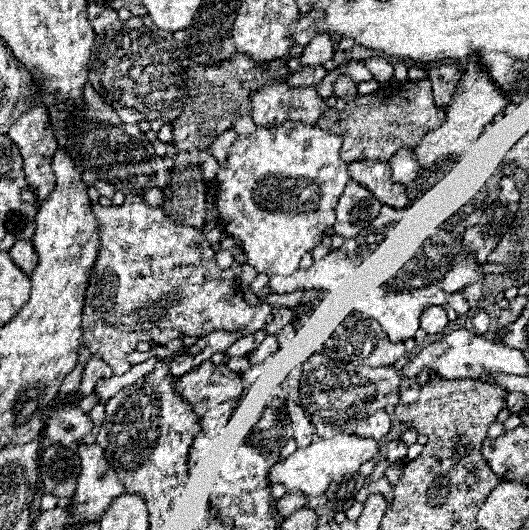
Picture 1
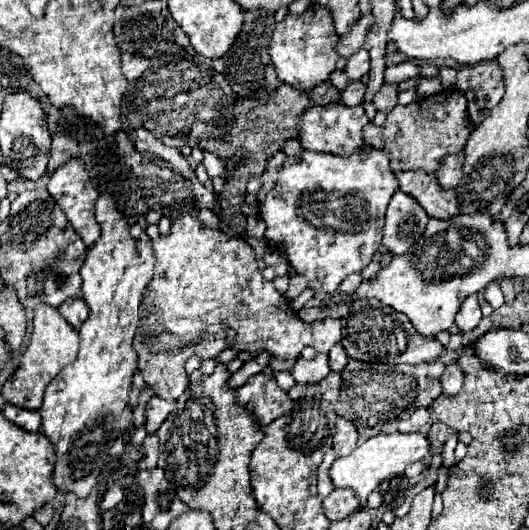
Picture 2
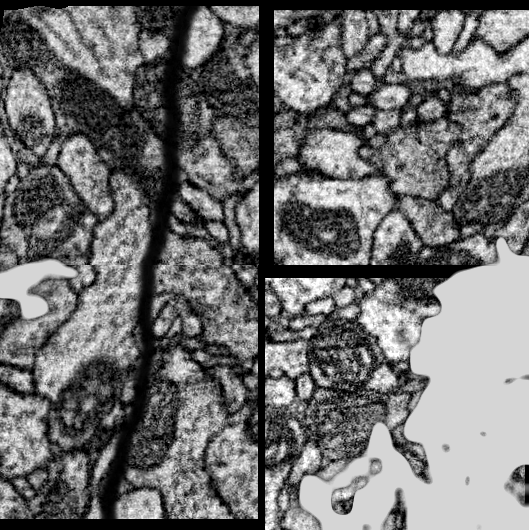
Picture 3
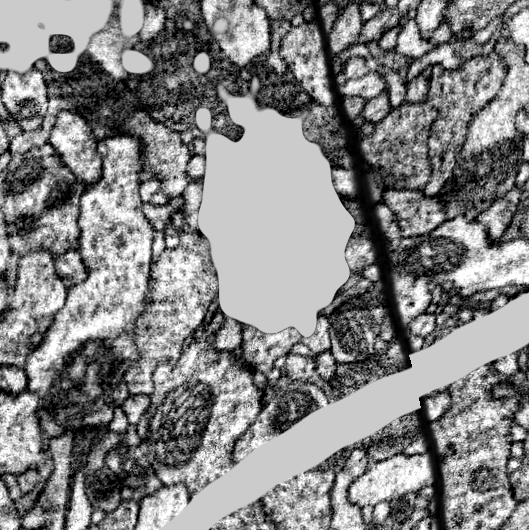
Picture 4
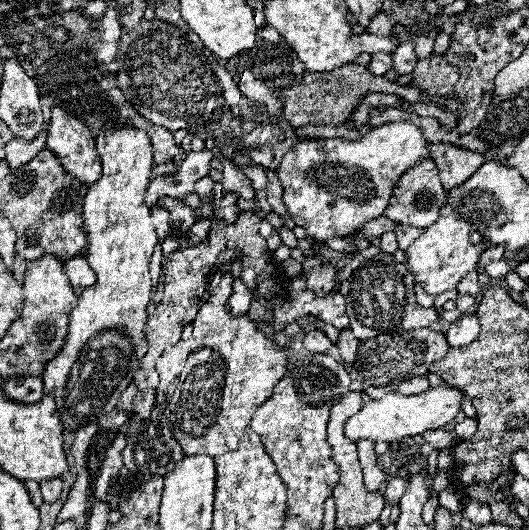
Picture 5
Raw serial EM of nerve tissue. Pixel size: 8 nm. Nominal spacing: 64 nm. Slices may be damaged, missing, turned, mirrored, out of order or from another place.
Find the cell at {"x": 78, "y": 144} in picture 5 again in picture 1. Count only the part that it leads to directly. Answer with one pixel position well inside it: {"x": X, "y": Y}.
{"x": 32, "y": 134}

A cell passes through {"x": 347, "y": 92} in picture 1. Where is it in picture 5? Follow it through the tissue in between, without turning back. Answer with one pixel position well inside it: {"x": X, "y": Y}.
{"x": 405, "y": 58}

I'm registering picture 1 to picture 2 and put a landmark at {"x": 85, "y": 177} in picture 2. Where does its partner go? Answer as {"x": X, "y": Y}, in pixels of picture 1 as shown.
{"x": 47, "y": 122}

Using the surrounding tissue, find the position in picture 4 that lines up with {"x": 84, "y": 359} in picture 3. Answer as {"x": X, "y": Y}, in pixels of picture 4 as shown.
{"x": 74, "y": 356}

